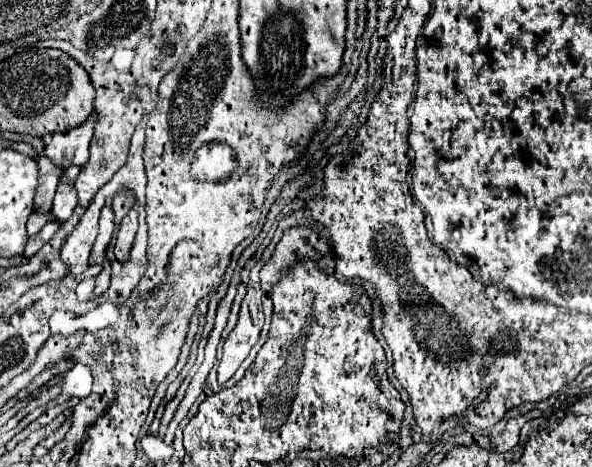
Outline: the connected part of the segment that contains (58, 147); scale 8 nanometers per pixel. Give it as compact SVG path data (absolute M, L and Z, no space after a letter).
M95 114L89 116L83 126L77 126L73 130L65 132L55 132L45 148L45 156L49 156L53 162L61 166L71 166L71 164L87 164L89 160L89 144L95 134Z

